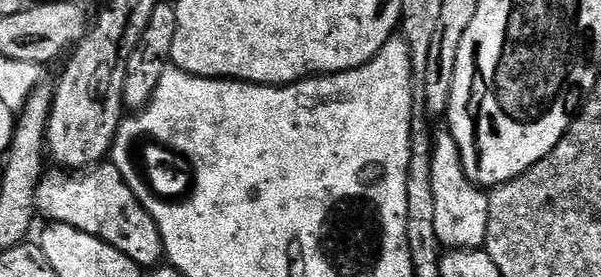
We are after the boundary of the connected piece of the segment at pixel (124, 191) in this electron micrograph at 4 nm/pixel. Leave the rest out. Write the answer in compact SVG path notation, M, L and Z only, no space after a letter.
M102 163L81 175L74 175L71 181L46 181L38 186L36 209L50 220L50 223L69 225L93 237L99 237L125 257L137 259L146 249L146 244L158 237L158 226L146 208L132 195L128 183L113 163Z

